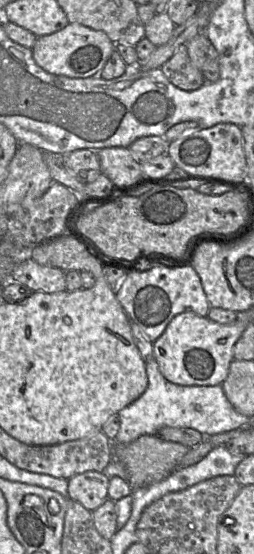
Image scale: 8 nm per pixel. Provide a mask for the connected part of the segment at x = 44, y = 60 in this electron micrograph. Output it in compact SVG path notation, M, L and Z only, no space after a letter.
M69 23L58 32L38 37L31 50L35 63L50 74L68 78L90 78L99 76L115 50L115 44L102 31Z

